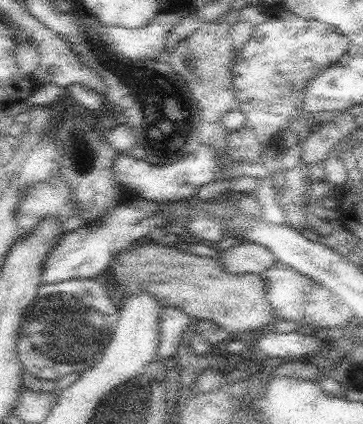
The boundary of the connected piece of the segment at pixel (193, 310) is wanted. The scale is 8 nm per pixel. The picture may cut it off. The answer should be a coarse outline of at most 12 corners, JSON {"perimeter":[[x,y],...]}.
{"perimeter":[[132,246],[103,272],[236,336],[275,320],[261,274],[185,247]]}

